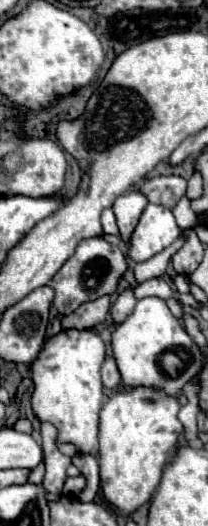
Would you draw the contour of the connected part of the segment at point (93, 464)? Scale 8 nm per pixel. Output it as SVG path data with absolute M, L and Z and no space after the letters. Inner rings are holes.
M77 453L73 457L73 465L87 477L87 487L79 493L79 501L93 501L99 493L99 461L93 455Z

